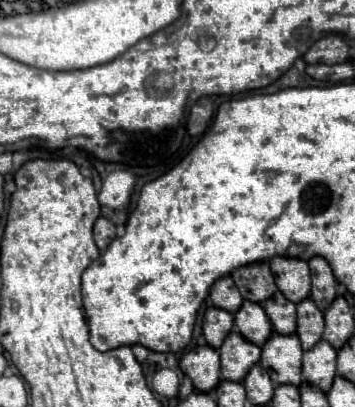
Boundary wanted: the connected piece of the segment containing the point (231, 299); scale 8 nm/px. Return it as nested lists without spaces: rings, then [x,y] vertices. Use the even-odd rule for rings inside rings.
[[[225,275],[213,283],[209,297],[215,307],[227,309],[229,313],[235,313],[235,309],[239,309],[239,305],[243,303],[243,297],[239,297],[239,291],[235,289],[235,283],[231,281],[229,275]]]

